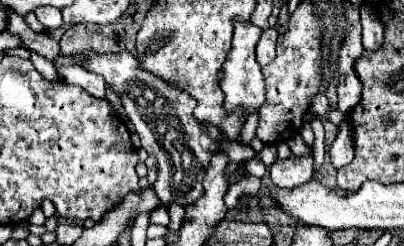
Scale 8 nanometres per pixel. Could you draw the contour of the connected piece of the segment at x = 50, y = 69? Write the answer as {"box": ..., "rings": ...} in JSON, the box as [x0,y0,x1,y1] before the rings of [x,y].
{"box":[29,50,57,80],"rings":[[[29,50],[31,52],[31,62],[35,62],[35,66],[37,66],[37,70],[41,70],[43,72],[43,76],[45,76],[45,80],[49,80],[49,78],[57,78],[57,70],[55,70],[55,66],[53,66],[53,62],[49,62],[45,56],[41,56],[41,54],[37,54],[37,52],[33,52],[33,50]]]}

